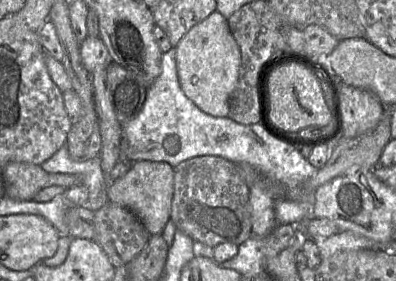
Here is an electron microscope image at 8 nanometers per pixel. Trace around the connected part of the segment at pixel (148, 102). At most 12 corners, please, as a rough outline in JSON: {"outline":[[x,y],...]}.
{"outline":[[176,49],[138,115],[122,160],[176,167],[218,156],[297,199],[314,167],[261,123],[201,111]]}

